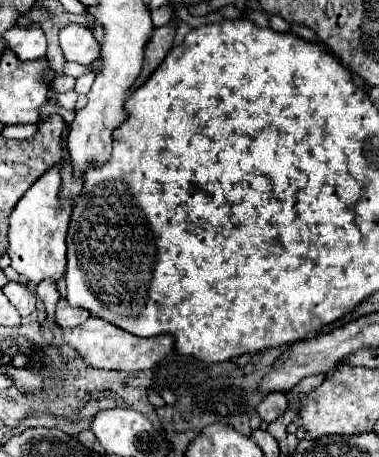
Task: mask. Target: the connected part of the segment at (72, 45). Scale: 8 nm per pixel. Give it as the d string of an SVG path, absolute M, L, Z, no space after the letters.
M71 23L59 33L59 39L67 61L91 65L93 61L99 59L99 43L93 37L91 29Z

